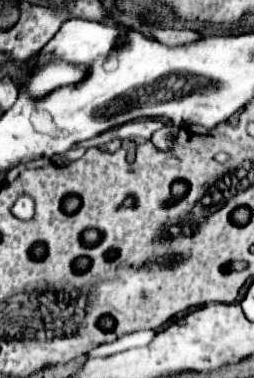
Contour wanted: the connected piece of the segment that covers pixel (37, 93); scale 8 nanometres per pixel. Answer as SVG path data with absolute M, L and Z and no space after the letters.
M56 60L48 64L44 70L40 70L38 74L26 74L22 78L22 86L28 86L28 94L32 98L40 98L60 86L78 84L80 80L86 78L86 74L88 68L84 66L72 66L72 64L64 64L62 60Z

